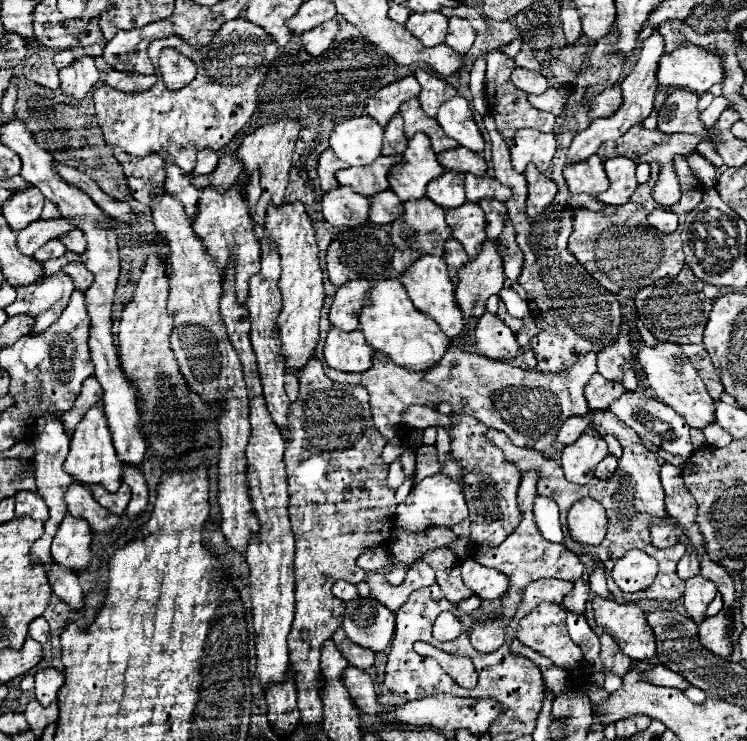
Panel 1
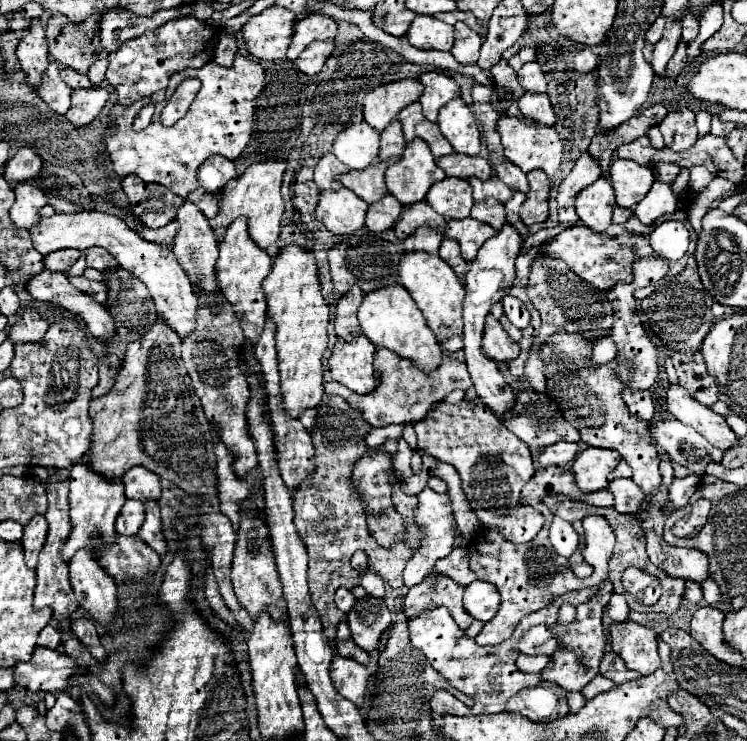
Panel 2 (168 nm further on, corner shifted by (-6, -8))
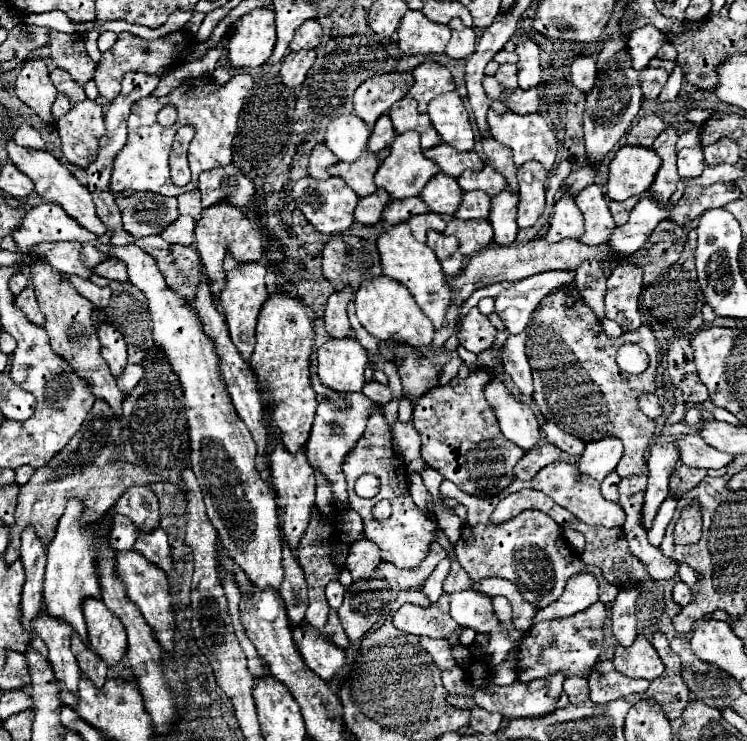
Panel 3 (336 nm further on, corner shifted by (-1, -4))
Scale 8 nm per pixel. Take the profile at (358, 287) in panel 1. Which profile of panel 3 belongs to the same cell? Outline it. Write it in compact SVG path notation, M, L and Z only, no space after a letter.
M333 292L325 306L325 330L331 338L347 338L351 334L347 304L353 292Z

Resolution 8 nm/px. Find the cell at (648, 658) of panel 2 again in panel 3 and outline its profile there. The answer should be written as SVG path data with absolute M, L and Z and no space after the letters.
M637 634L633 644L629 648L617 644L615 646L615 656L613 656L615 668L629 676L629 678L645 678L645 680L655 680L663 674L663 662L659 654L655 652L653 644Z

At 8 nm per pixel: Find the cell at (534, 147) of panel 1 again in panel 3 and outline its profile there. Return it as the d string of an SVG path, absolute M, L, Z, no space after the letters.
M489 110L487 112L487 122L489 122L493 138L497 142L501 142L503 146L507 146L507 148L513 150L513 162L515 162L515 166L521 166L527 160L537 160L547 170L551 170L551 166L555 162L555 156L557 156L557 138L551 132L551 128L547 126L547 122L543 120L543 116L539 116L539 114L521 116L521 114L515 114L511 110L505 112L505 114L497 114L497 112Z

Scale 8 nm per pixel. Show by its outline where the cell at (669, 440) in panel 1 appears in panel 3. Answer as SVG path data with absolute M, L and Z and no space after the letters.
M693 434L677 438L675 448L679 452L679 460L691 468L723 468L731 460L731 454L715 450L701 436Z

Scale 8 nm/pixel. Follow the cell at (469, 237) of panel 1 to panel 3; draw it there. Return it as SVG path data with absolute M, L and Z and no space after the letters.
M453 218L445 232L447 236L457 236L459 250L463 256L473 256L483 250L493 240L493 228L487 220L459 220Z

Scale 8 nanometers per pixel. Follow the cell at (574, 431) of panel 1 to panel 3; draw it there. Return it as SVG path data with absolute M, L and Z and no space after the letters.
M543 444L543 446L535 446L531 448L525 458L521 458L521 462L515 466L515 476L519 480L531 480L541 468L545 468L547 464L559 460L563 456L563 452L553 446L553 444Z

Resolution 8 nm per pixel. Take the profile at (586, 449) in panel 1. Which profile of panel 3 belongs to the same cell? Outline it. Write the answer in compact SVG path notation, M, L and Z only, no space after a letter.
M605 438L597 442L587 442L585 450L579 458L579 470L581 474L587 474L601 482L615 466L619 464L623 454L621 440L617 438Z

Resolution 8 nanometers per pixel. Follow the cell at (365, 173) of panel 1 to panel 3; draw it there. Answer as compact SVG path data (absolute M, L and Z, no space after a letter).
M367 150L353 164L339 162L339 164L331 166L329 174L343 178L357 192L357 196L367 196L367 194L373 194L373 190L377 190L373 176L375 176L381 160L383 160L383 154L373 154Z

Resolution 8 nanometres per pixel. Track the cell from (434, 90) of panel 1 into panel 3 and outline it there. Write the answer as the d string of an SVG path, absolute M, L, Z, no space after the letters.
M423 62L421 66L417 66L413 70L413 78L415 84L411 86L409 94L419 102L419 112L427 112L427 104L445 92L453 92L455 90L455 82L451 72L437 64L437 62Z

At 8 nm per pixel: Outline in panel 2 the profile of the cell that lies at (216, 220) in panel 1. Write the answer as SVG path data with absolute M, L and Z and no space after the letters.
M236 218L228 226L224 240L218 244L218 250L220 250L220 258L216 262L218 284L220 284L226 300L232 304L234 314L240 320L244 338L248 342L252 342L252 346L254 346L258 340L258 334L262 334L262 326L266 320L266 298L264 298L264 290L262 290L262 280L270 274L272 258L262 248L258 248L252 242L252 238L248 236L246 218Z

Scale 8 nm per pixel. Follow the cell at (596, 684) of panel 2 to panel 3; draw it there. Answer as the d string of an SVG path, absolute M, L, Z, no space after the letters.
M571 676L565 680L563 690L567 692L571 702L585 702L589 700L589 684L587 678L579 678L579 676Z

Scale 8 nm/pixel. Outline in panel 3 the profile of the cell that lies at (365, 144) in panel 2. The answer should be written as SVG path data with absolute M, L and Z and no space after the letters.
M355 114L339 116L327 126L325 146L341 160L341 162L355 162L365 150L369 140L371 128L361 122Z

